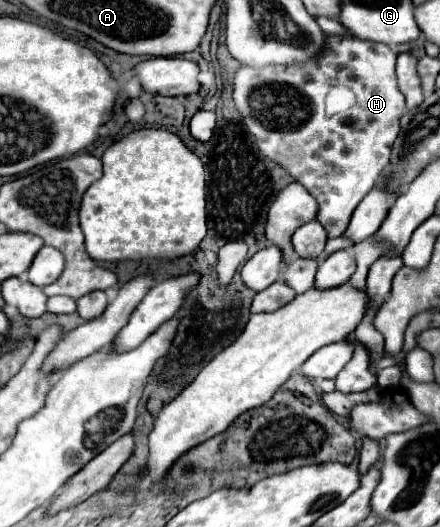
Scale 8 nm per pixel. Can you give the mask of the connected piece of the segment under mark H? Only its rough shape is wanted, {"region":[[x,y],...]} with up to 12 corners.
{"region":[[394,48],[242,66],[258,148],[338,238],[388,166]]}

